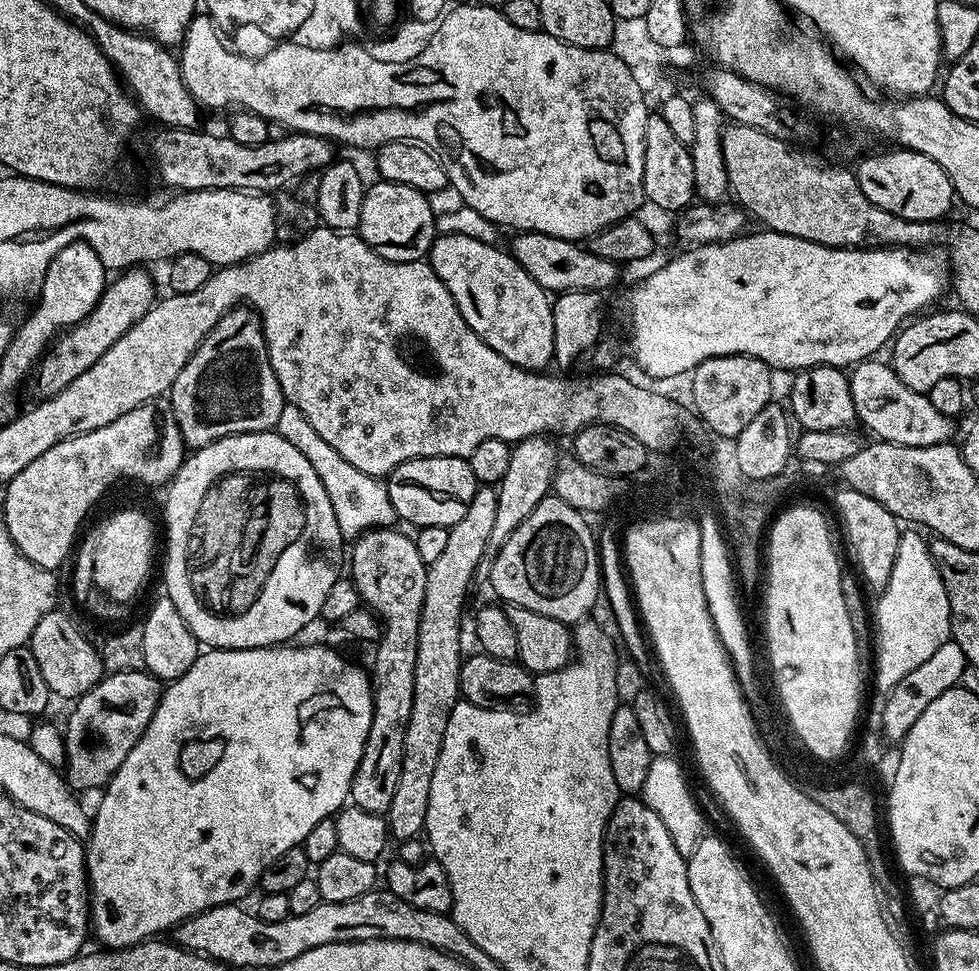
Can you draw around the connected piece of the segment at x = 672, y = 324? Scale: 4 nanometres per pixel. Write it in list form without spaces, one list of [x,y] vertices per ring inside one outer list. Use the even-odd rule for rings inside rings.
[[[759,230],[760,232],[749,231],[747,234],[741,234],[735,236],[732,240],[723,240],[718,244],[697,244],[695,246],[689,247],[688,252],[684,252],[681,256],[676,256],[673,258],[669,264],[664,264],[661,266],[657,272],[652,272],[648,277],[645,278],[641,284],[636,284],[628,292],[628,297],[624,300],[624,316],[628,319],[628,344],[632,347],[632,352],[636,355],[636,364],[645,372],[648,376],[653,376],[656,380],[668,380],[671,376],[680,376],[683,374],[691,373],[693,368],[699,366],[704,360],[709,360],[715,356],[756,356],[764,364],[767,364],[769,368],[773,370],[779,370],[779,368],[785,368],[788,374],[795,374],[806,368],[819,368],[821,366],[827,366],[829,368],[839,368],[841,370],[847,369],[849,366],[855,366],[862,360],[867,360],[869,358],[875,357],[876,352],[880,347],[887,345],[889,341],[900,332],[902,325],[909,318],[915,317],[917,314],[923,313],[924,308],[927,304],[932,304],[940,295],[944,292],[944,287],[949,287],[950,284],[950,268],[945,262],[943,257],[932,258],[930,253],[922,250],[911,250],[911,249],[897,249],[897,248],[831,248],[830,246],[822,246],[818,242],[806,242],[806,238],[794,238],[790,234],[782,234],[781,232],[769,232],[767,230]]]

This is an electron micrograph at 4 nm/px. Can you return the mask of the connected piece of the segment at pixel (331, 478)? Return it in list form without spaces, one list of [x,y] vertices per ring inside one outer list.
[[[285,403],[282,414],[278,414],[274,431],[286,438],[286,442],[290,442],[290,446],[294,446],[294,450],[298,450],[302,458],[310,462],[310,466],[314,466],[314,474],[318,474],[318,482],[322,482],[322,490],[326,490],[330,506],[334,506],[334,518],[345,541],[355,541],[357,536],[370,528],[386,528],[397,523],[398,517],[390,502],[385,481],[381,477],[358,470],[358,466],[350,466],[350,462],[346,462],[346,458],[342,458],[342,454],[338,454],[338,450],[330,446],[330,442],[322,442],[318,430],[314,430],[314,426],[306,422],[298,406]]]

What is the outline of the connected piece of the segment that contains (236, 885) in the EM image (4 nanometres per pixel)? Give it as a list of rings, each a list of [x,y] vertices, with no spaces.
[[[308,644],[305,648],[288,647],[292,646],[201,651],[194,666],[163,689],[154,718],[150,718],[142,738],[138,738],[134,750],[126,754],[126,762],[118,766],[103,789],[104,797],[96,812],[94,808],[92,830],[86,840],[84,858],[90,889],[90,924],[95,939],[97,936],[105,949],[129,948],[142,940],[159,937],[167,928],[168,931],[175,929],[186,918],[197,916],[214,906],[243,901],[243,896],[259,885],[262,870],[266,870],[278,854],[286,854],[286,850],[303,845],[306,834],[310,834],[318,822],[335,817],[345,807],[364,743],[370,734],[372,681],[365,669],[363,672],[358,665],[347,664],[332,648],[323,648],[320,644]]]

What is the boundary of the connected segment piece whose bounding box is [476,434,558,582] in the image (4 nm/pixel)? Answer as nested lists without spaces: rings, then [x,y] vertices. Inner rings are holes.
[[[541,434],[515,441],[510,454],[510,466],[496,488],[498,510],[494,510],[494,526],[490,529],[488,549],[482,554],[482,562],[478,562],[477,581],[488,581],[496,551],[506,542],[506,538],[510,538],[510,534],[514,530],[518,530],[518,526],[522,526],[522,522],[526,522],[526,518],[530,518],[530,514],[538,506],[538,502],[542,502],[545,496],[549,495],[552,476],[558,467],[558,451],[556,452],[555,446],[548,440],[551,439],[547,435]]]

